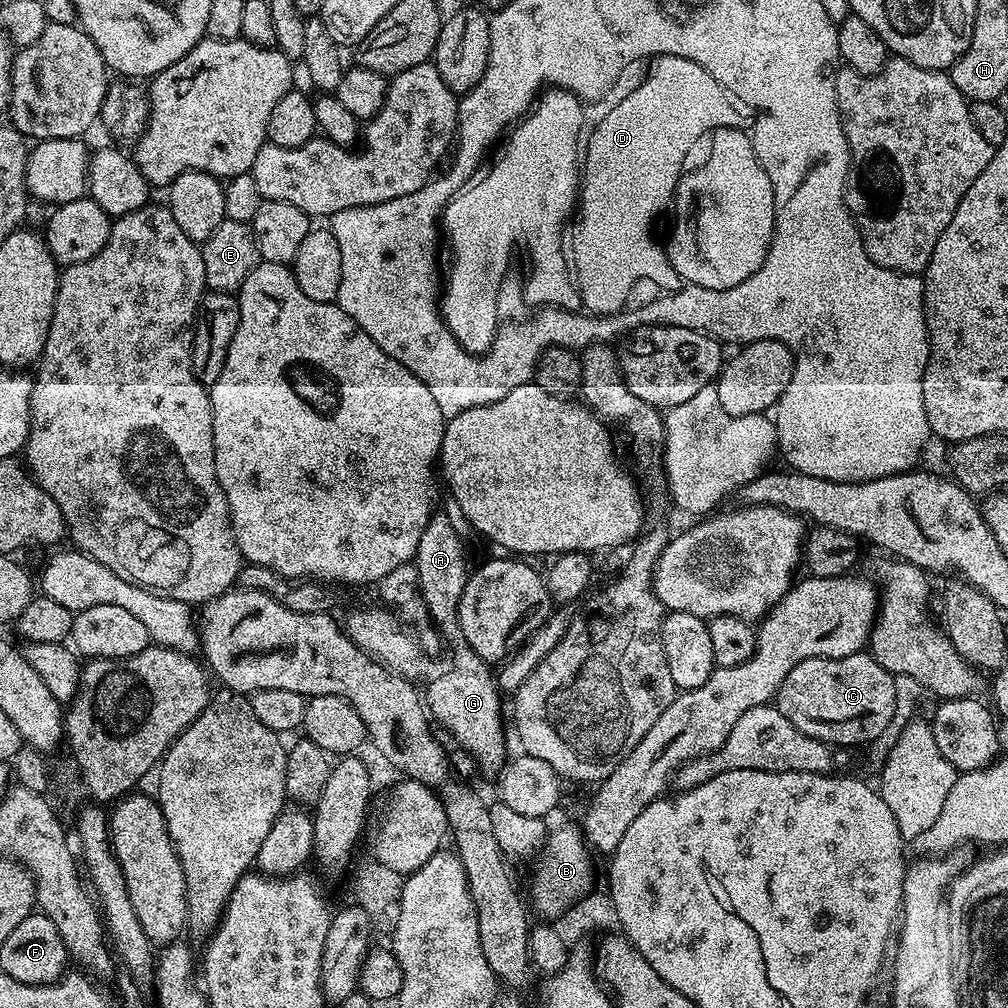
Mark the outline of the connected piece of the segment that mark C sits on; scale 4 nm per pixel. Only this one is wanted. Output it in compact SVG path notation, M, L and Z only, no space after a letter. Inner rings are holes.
M867 651L846 658L806 658L790 670L774 704L810 738L835 746L867 746L890 724L895 712L895 676Z

